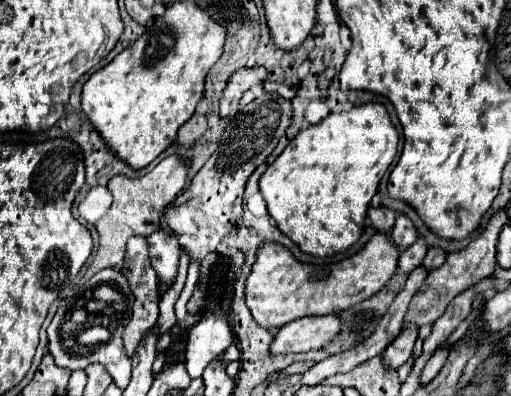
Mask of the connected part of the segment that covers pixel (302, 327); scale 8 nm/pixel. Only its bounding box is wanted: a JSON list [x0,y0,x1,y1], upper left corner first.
[271,315,341,353]

